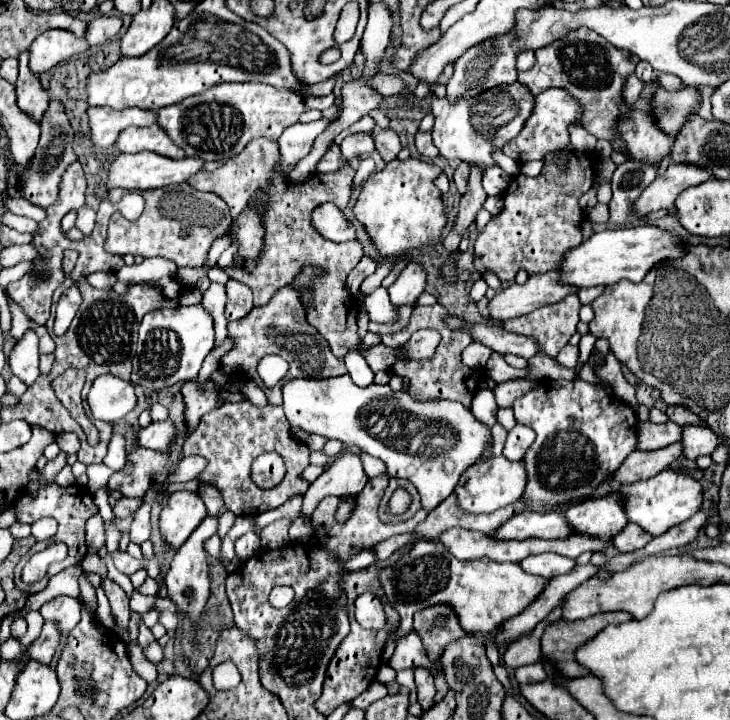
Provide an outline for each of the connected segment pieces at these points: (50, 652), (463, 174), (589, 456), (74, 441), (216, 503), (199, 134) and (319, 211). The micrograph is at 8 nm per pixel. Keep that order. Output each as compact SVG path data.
M46 621L40 637L30 645L30 657L42 661L44 665L50 665L58 645L60 645L60 627L56 625L56 621Z
M460 163L460 167L458 167L456 173L454 173L454 183L456 183L460 195L464 195L466 189L468 189L468 177L470 177L470 165Z
M540 379L538 389L516 399L512 409L516 423L536 431L536 441L522 459L528 469L524 499L532 511L550 513L560 503L592 495L598 483L636 449L636 411L616 395L582 379Z
M60 433L60 435L56 437L56 443L58 443L60 449L66 451L68 455L78 453L78 449L80 449L80 441L78 441L78 435L76 435L76 433Z
M200 485L198 493L202 495L202 499L204 499L204 503L206 503L206 509L208 509L208 513L210 513L212 517L218 517L218 511L220 511L220 507L224 507L220 493L218 493L216 489L212 489L210 485Z
M228 83L216 85L208 89L208 93L200 93L196 97L188 97L176 105L168 105L158 109L158 125L172 137L176 145L180 145L188 157L204 157L204 161L226 161L236 157L252 139L266 137L276 141L280 133L298 121L298 117L306 111L306 105L298 93L288 89L276 89L264 83Z
M324 203L314 209L312 213L314 229L320 231L324 239L330 239L334 243L346 243L356 239L356 227L352 221L346 219L346 215L332 203Z

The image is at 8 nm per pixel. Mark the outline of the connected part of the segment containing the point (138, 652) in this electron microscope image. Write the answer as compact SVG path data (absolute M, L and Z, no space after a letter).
M138 645L127 646L129 658L133 669L149 684L157 679L156 666L144 655L143 650Z

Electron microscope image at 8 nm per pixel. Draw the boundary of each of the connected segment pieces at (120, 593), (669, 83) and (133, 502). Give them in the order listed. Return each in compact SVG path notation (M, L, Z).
M104 579L102 581L102 587L104 587L104 593L110 601L110 607L112 607L112 613L116 617L116 621L128 629L128 621L130 621L130 607L128 607L128 595L126 591L112 579Z
M658 73L656 81L658 81L662 87L666 87L666 89L680 89L680 87L684 87L684 83L682 83L678 77L664 75L664 73Z
M118 499L116 505L114 505L114 513L116 517L120 519L126 519L126 517L132 517L142 505L142 499Z

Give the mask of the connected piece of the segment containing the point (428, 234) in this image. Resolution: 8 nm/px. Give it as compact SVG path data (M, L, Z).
M394 159L382 171L370 175L362 185L360 197L354 205L354 215L360 223L366 225L368 235L374 239L378 251L384 257L408 255L420 245L438 241L446 225L442 197L436 197L434 187L434 181L440 173L440 167L422 159Z

